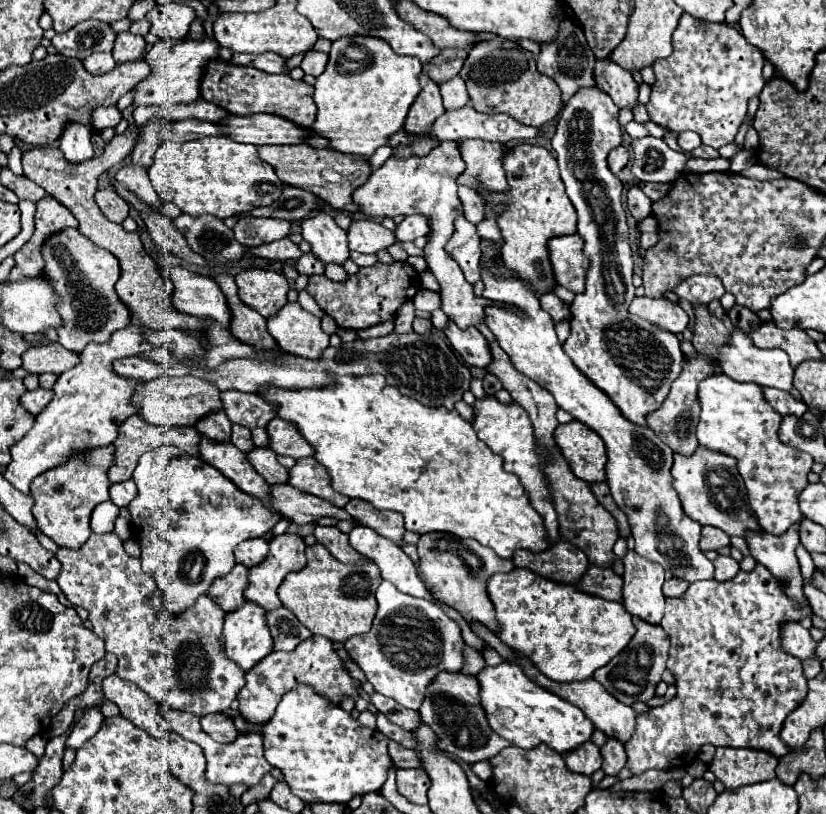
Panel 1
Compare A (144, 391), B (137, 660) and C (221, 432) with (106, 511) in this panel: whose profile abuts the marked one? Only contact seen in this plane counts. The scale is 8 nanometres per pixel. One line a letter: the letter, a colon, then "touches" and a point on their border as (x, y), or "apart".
A: apart
B: touches (102, 533)
C: apart

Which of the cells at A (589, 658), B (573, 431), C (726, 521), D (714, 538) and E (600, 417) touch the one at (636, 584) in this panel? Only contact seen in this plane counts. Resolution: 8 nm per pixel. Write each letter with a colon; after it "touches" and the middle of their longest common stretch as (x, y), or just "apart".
A: touches (626, 609)
B: apart
C: apart
D: apart
E: touches (650, 559)

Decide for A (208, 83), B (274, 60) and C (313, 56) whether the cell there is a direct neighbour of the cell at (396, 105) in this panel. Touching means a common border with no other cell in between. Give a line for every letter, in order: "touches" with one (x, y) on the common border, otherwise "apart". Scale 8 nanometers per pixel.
A: touches (315, 104)
B: apart
C: touches (325, 65)

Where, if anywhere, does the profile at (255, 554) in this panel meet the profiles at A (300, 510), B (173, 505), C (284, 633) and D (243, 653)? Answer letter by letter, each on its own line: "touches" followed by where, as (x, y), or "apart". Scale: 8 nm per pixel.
A: apart
B: touches (243, 541)
C: apart
D: apart

